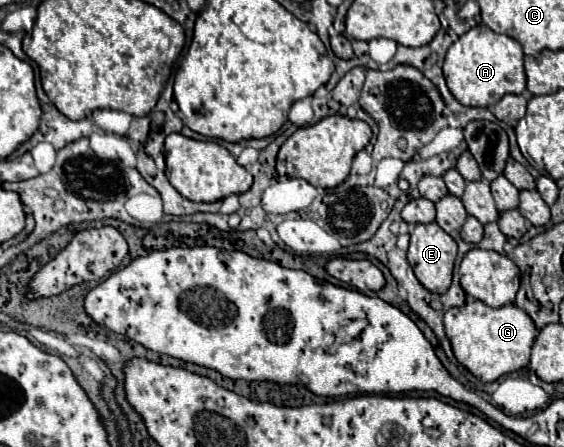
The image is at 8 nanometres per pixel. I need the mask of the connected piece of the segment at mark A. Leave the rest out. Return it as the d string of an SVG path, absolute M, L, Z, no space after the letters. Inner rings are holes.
M477 24L449 48L443 64L447 88L463 106L493 106L505 94L521 94L527 86L521 44L505 34L497 34L485 24Z

